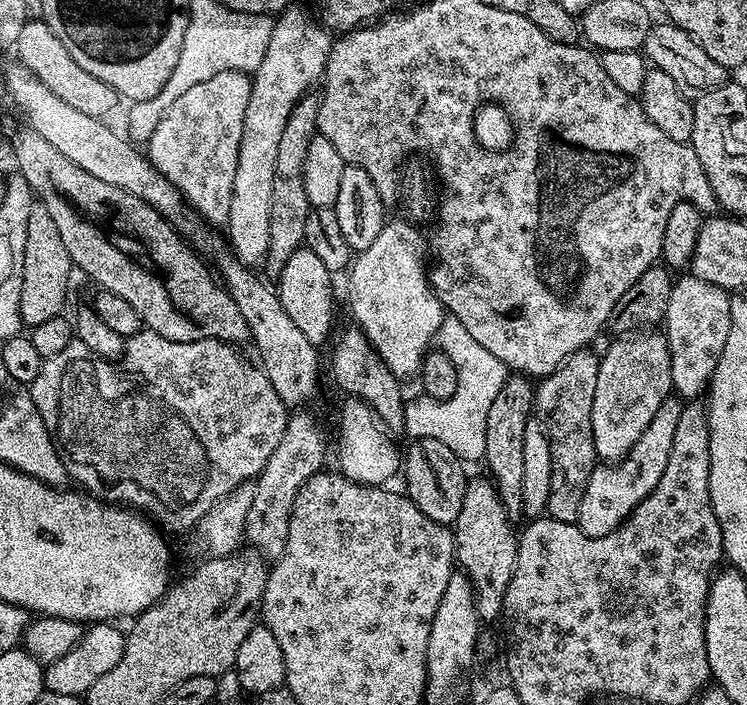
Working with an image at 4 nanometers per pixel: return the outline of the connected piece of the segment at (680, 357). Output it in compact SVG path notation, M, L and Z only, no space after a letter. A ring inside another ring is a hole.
M684 275L670 290L670 306L666 306L662 335L668 340L675 395L692 402L705 395L718 366L718 358L722 358L722 346L726 346L726 334L730 334L730 296L722 288L702 282L702 278Z

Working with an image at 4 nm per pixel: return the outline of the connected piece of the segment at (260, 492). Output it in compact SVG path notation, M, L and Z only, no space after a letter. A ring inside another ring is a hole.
M308 410L293 411L288 417L282 440L254 481L254 502L250 502L244 531L244 539L251 551L259 552L268 562L279 560L286 546L294 498L298 498L298 490L304 483L324 467L324 432L319 422Z

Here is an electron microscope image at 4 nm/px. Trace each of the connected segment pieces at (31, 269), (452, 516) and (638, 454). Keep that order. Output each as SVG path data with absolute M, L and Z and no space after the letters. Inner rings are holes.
M39 202L33 203L26 222L26 246L24 247L24 269L22 270L22 294L20 295L20 322L29 329L38 326L38 322L61 315L65 311L64 299L68 296L68 279L74 273L74 265L70 258L70 250L62 243L62 234L58 234L58 226L54 218L50 218L50 210Z
M426 437L413 444L413 448L409 452L405 451L402 456L403 487L407 496L414 502L414 506L418 506L418 510L422 510L422 514L426 514L428 520L455 525L458 513L462 511L462 498L468 485L464 476L465 465L449 446L435 438Z
M669 398L658 406L658 414L654 414L650 426L642 430L642 438L634 442L634 446L622 459L611 466L597 466L590 474L590 482L586 482L586 494L582 494L582 507L578 509L576 525L590 538L602 538L610 534L621 522L639 506L642 498L658 486L658 478L662 478L662 470L666 470L666 462L670 459L670 445L674 442L674 429L678 426L678 414L682 404L679 399Z

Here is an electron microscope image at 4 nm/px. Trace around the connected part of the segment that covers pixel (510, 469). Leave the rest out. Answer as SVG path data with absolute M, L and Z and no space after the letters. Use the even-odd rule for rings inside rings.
M512 374L498 391L494 404L486 417L485 452L483 463L488 463L487 475L495 484L509 517L519 517L522 506L523 435L534 416L534 384L527 376Z

